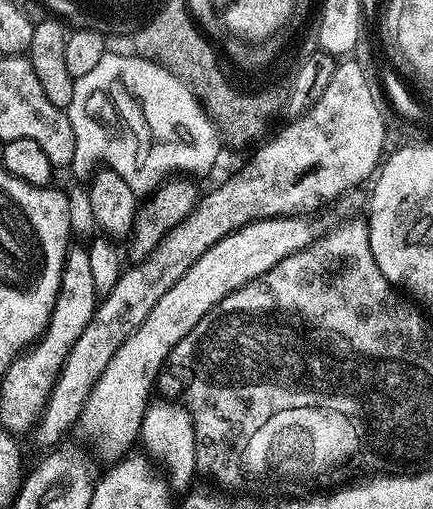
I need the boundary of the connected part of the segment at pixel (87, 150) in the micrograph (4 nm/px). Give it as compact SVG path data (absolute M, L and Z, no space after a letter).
M107 53L104 57L100 57L98 64L91 69L89 73L84 73L84 77L74 80L74 88L72 89L72 101L64 108L66 116L70 119L72 125L72 133L76 137L76 153L72 164L72 171L75 171L77 178L82 181L89 180L92 172L103 163L110 167L116 173L120 173L120 177L124 177L128 189L132 189L134 194L139 197L145 197L150 192L155 191L161 183L166 182L175 173L194 173L190 171L210 171L218 163L218 150L224 147L223 140L220 138L220 132L214 123L206 114L197 97L190 92L190 87L180 77L176 77L168 69L164 69L160 64L154 63L152 59L142 59L136 55L126 55L123 53Z

